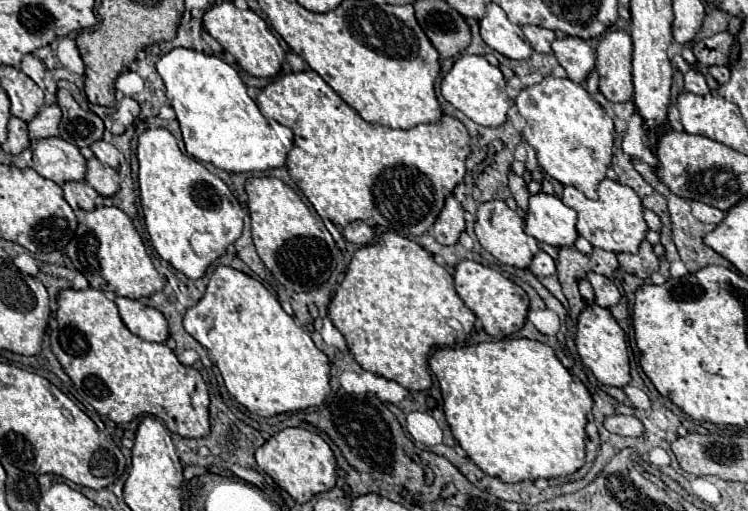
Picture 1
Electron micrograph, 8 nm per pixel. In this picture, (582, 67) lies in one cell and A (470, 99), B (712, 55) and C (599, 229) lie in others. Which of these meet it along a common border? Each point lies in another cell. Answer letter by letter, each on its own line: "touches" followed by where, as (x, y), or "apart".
A: apart
B: apart
C: apart

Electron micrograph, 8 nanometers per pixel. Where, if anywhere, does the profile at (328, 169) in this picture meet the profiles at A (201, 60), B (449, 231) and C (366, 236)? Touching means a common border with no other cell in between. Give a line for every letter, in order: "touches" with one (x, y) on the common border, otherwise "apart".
A: touches (278, 123)
B: touches (440, 211)
C: touches (360, 221)

